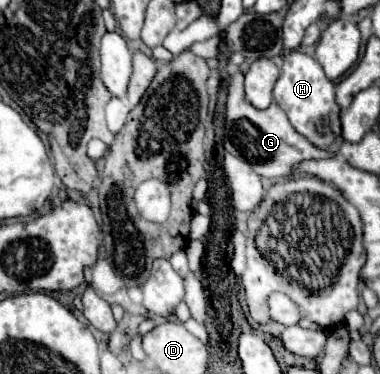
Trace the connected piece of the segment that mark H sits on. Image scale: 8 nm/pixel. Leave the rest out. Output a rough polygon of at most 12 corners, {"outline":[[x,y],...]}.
{"outline":[[284,55],[274,101],[312,145],[342,135],[336,85],[314,57]]}

